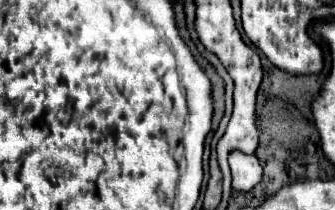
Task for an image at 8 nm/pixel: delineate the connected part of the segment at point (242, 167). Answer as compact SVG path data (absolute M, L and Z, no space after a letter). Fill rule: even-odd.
M231 152L229 154L229 166L231 166L231 176L233 176L233 188L241 192L249 192L255 184L259 184L263 168L257 160L255 154L247 156L245 152Z

